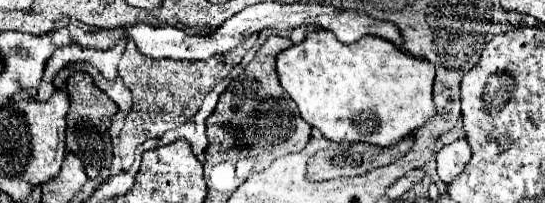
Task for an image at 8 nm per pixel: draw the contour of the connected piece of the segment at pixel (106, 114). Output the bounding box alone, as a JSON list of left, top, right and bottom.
[66,73,118,177]

